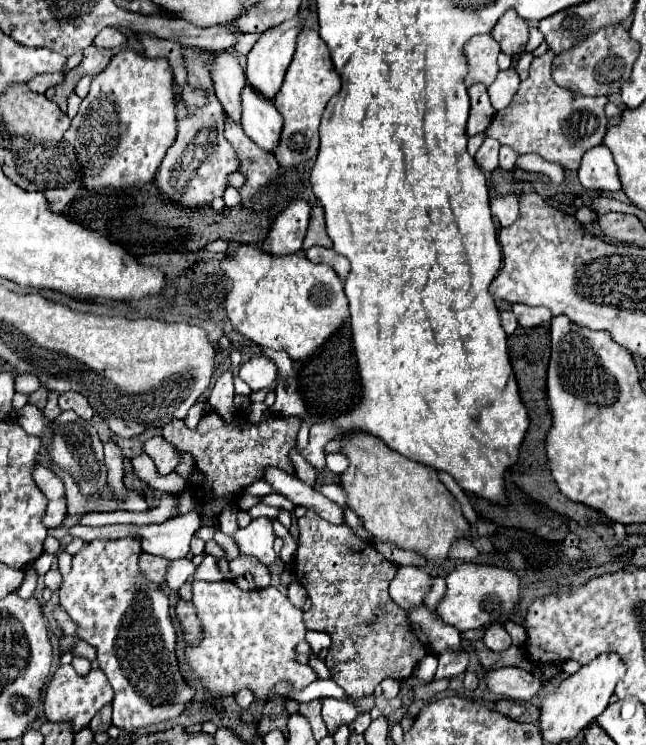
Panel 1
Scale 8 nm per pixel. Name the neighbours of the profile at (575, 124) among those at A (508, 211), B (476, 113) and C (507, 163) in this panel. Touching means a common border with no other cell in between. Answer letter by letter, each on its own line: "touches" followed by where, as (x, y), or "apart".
A: apart
B: touches (491, 122)
C: touches (512, 148)

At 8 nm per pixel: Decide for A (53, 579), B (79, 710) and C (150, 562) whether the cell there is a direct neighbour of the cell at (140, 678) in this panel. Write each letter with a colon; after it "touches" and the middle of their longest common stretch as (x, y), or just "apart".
A: touches (60, 583)
B: touches (109, 683)
C: touches (144, 573)

